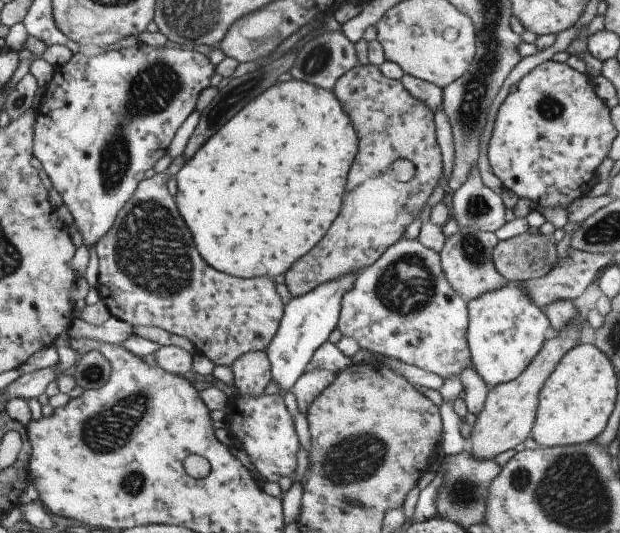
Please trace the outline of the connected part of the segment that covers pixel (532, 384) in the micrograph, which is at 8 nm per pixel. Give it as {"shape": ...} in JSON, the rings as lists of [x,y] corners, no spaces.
{"shape":[[[575,314],[562,328],[550,331],[537,355],[533,356],[529,365],[515,379],[488,390],[483,409],[476,415],[471,436],[465,442],[466,451],[477,459],[494,459],[496,455],[511,450],[515,445],[525,441],[534,422],[538,393],[553,368],[559,363],[561,356],[577,345],[585,320],[580,314]]]}

